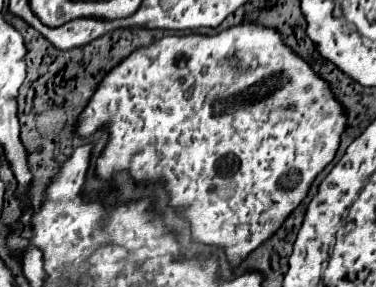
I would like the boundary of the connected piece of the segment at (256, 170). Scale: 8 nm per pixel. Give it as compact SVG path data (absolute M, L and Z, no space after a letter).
M241 23L233 25L221 33L215 35L171 35L163 37L157 43L151 43L149 47L139 47L131 55L127 55L119 65L115 65L97 85L93 97L89 99L87 107L81 111L77 119L77 137L93 135L97 129L107 129L109 139L103 147L97 163L95 163L95 175L103 181L113 179L119 171L129 171L129 175L139 183L155 183L165 179L165 191L169 193L169 205L175 209L179 217L185 217L191 221L191 239L203 245L215 245L225 251L225 257L229 265L235 269L239 267L251 251L255 251L265 239L271 239L285 219L293 213L293 209L299 207L299 203L309 193L309 187L313 179L335 159L335 153L341 143L341 135L347 127L347 111L345 107L335 99L331 93L331 87L327 81L323 81L311 67L309 61L299 57L289 45L285 45L283 35L275 27L255 25L255 23Z

